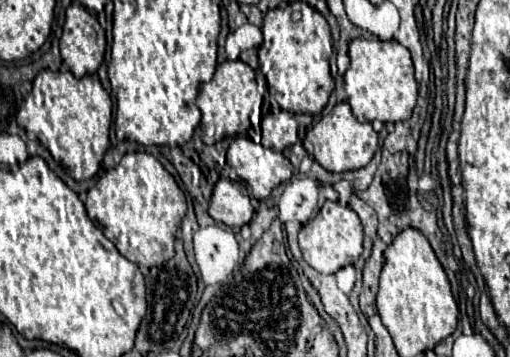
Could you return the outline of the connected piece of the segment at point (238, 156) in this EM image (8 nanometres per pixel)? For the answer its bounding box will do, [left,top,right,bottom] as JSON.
[227,93,293,199]

